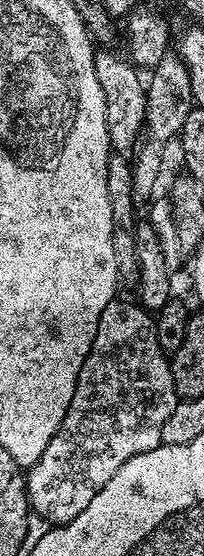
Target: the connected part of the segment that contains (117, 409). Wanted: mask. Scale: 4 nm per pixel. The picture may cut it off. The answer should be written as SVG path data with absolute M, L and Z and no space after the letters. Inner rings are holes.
M123 299L111 301L106 307L106 311L102 311L102 315L98 319L98 331L94 335L94 343L90 347L90 355L86 355L86 363L82 363L82 367L78 371L78 379L74 387L74 399L70 399L70 407L58 427L54 439L50 439L50 447L46 447L46 451L42 451L42 459L38 459L38 463L34 463L27 470L26 488L31 512L44 517L53 526L64 525L67 521L73 521L75 517L82 515L82 511L86 511L90 499L94 499L94 495L98 495L98 491L102 491L102 487L106 487L106 483L110 483L110 479L114 479L114 471L118 471L118 467L122 467L122 463L126 463L126 459L134 459L134 455L142 455L146 451L157 449L161 445L163 424L170 418L177 402L178 394L174 387L174 379L172 378L170 357L169 354L162 351L162 347L158 347L156 323L150 316L149 310L136 303L131 305L130 302L123 301ZM96 351L104 355L100 361L104 361L104 367L102 367L104 373L102 375L106 375L106 377L102 377L102 381L106 385L102 385L100 391L96 391Z

